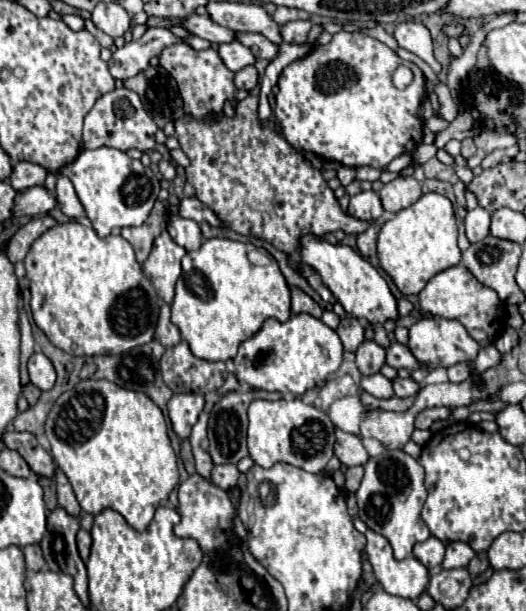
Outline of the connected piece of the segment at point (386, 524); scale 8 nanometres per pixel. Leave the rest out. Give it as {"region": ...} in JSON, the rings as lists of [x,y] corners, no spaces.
{"region":[[[400,449],[384,451],[382,455],[368,459],[364,465],[362,485],[356,491],[356,501],[360,507],[360,519],[368,529],[384,535],[390,541],[398,561],[410,557],[414,545],[430,537],[428,527],[420,519],[420,511],[426,501],[424,467]]]}

